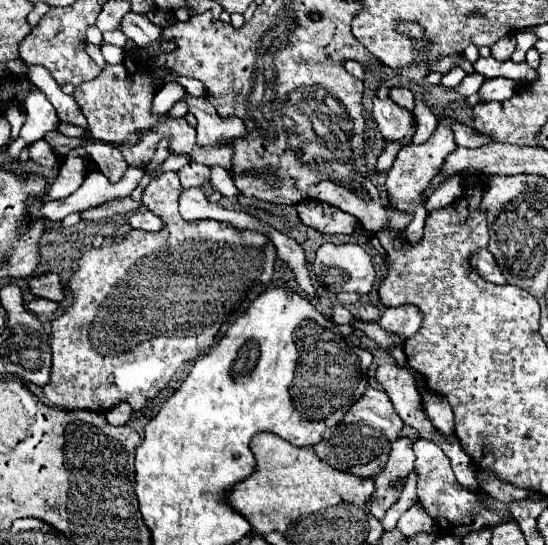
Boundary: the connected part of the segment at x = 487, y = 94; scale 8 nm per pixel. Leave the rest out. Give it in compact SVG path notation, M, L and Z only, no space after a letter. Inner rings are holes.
M492 78L486 80L480 88L480 100L506 100L516 92L516 82L510 78Z

